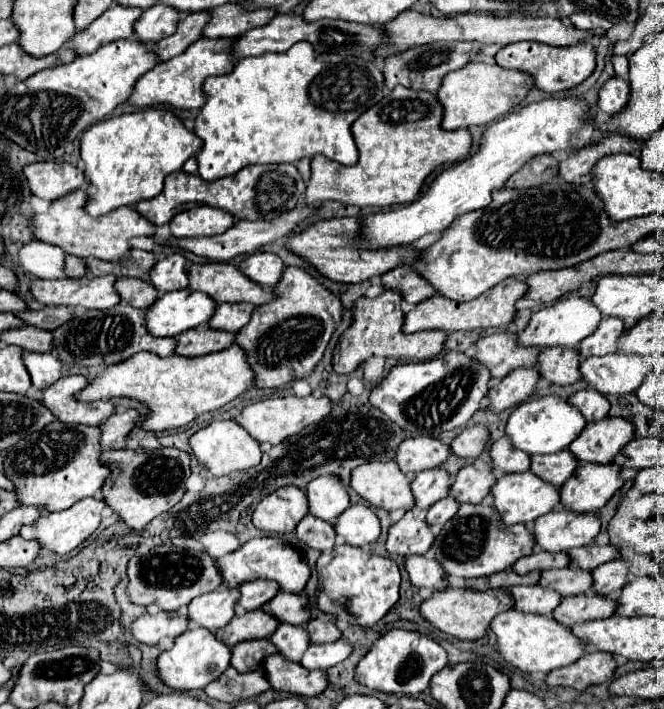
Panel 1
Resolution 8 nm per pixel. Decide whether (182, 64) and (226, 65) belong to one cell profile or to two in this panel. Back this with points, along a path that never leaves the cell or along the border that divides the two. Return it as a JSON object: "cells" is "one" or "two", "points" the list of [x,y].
{"cells":"one","points":[[178,62],[190,56]]}

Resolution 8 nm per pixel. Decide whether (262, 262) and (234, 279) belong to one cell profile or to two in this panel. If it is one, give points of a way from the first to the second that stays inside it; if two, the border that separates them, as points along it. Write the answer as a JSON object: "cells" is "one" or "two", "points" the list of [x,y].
{"cells":"two","points":[[238,267],[239,271],[241,271],[243,275],[246,275],[253,283],[256,283],[256,286],[264,287],[264,290],[272,288]]}

